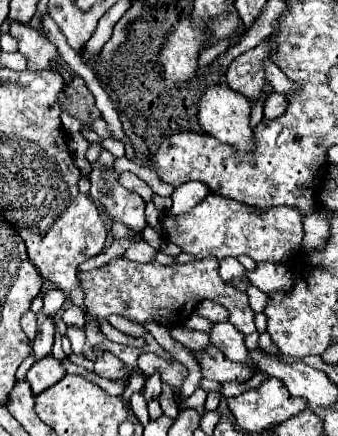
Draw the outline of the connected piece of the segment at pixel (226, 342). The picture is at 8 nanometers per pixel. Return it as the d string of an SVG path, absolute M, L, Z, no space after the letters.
M227 321L215 323L209 337L211 337L211 343L223 355L227 355L227 359L233 359L237 363L249 363L249 367L253 367L253 371L257 371L257 365L249 359L249 349L245 347L245 337L231 323L227 323Z

